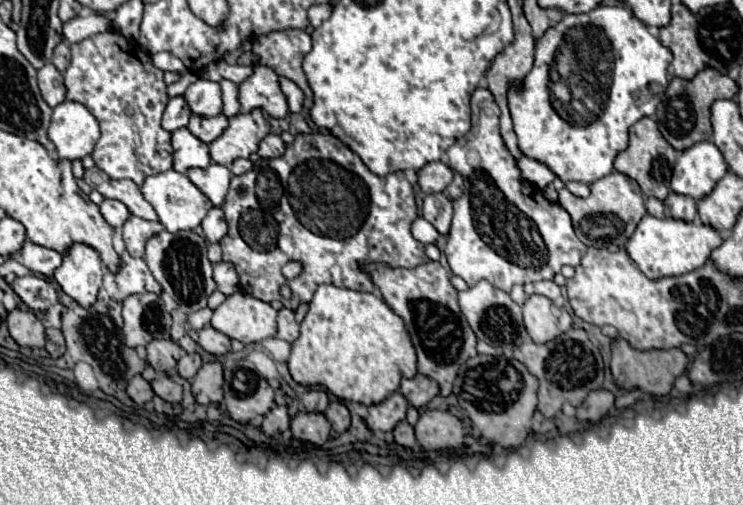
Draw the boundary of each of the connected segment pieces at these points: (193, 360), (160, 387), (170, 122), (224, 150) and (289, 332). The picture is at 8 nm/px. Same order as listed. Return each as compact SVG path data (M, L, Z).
M192 353L192 355L184 355L180 361L178 361L178 373L182 379L192 379L196 373L198 373L198 367L202 367L202 359L200 355Z
M160 375L158 379L152 381L152 391L164 399L166 403L180 403L182 401L182 387L168 379L166 375Z
M174 97L174 99L168 101L168 107L166 107L164 117L162 117L162 127L168 133L174 133L178 127L186 127L188 125L190 115L192 113L190 113L186 101L182 97Z
M260 109L240 113L230 119L230 127L210 143L210 157L214 163L230 167L236 159L248 159L258 151L260 139L268 135L268 123Z
M280 309L278 311L278 339L294 343L298 339L298 323L294 321L294 313L290 309Z

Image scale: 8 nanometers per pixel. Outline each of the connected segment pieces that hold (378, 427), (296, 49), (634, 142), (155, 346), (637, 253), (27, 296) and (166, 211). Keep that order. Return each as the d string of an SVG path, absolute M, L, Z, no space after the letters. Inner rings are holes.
M396 391L380 405L368 407L368 417L364 419L370 431L392 431L406 417L408 401Z
M300 29L274 31L252 41L252 53L258 57L258 65L274 67L282 77L292 79L304 91L304 107L312 107L312 91L302 71L302 59L310 53L312 41Z
M644 117L640 119L638 123L634 123L630 127L630 145L626 151L622 151L616 161L614 161L614 169L622 175L628 175L630 179L634 179L642 193L646 197L656 197L660 201L666 199L666 195L670 193L668 185L670 185L670 177L672 177L672 167L674 167L674 161L676 161L676 151L664 141L664 137L660 135L658 131L658 125L656 121Z
M154 339L146 345L148 351L148 363L154 367L154 371L162 371L166 373L168 369L176 367L176 359L174 359L174 351L182 351L174 341L164 341L164 339Z
M646 215L638 223L634 235L628 239L624 249L648 279L662 279L670 275L684 275L702 267L710 257L712 249L720 245L722 245L720 233L708 225L686 223L678 219L668 219L668 217L656 219L652 215Z
M28 275L28 277L16 277L12 283L14 293L24 301L24 305L32 311L48 311L54 303L58 303L56 289L42 277Z
M174 169L148 177L144 181L144 185L142 185L142 195L154 207L154 211L158 213L160 223L170 233L194 231L202 223L202 219L206 217L206 213L212 209L210 199L184 173L178 173Z

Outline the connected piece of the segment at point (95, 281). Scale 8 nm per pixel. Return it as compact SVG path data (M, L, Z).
M72 245L72 249L64 255L62 265L54 271L56 283L80 307L94 305L102 285L102 275L104 265L98 253L88 245Z

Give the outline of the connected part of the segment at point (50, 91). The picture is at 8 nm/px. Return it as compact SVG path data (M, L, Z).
M46 63L46 65L38 71L38 85L40 85L42 99L44 99L52 109L66 99L64 77L62 77L62 73L60 73L52 63Z

